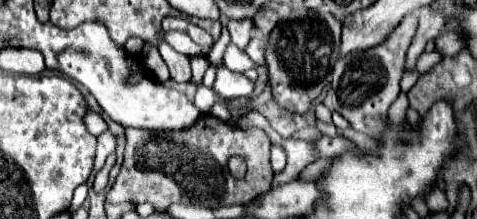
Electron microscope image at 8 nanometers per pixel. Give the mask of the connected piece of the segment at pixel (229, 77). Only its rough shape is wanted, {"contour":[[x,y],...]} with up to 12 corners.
{"contour":[[218,69],[212,87],[220,97],[248,97],[254,81],[242,73]]}

